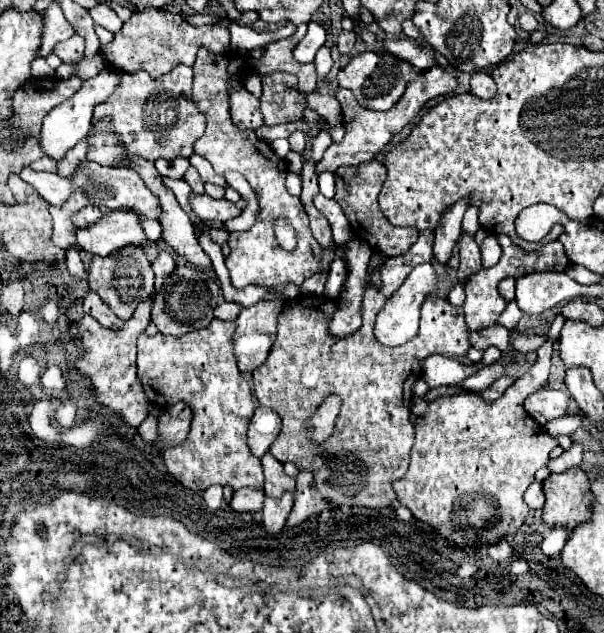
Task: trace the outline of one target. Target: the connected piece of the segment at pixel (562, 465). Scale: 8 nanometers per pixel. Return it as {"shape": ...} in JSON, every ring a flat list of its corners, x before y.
{"shape":[[573,442,573,446,569,450,565,450,559,458,551,460,547,464,547,468,551,472,565,472,565,470,569,470,573,466,579,466,581,464,581,458,583,458,583,446,577,444,577,442]]}

